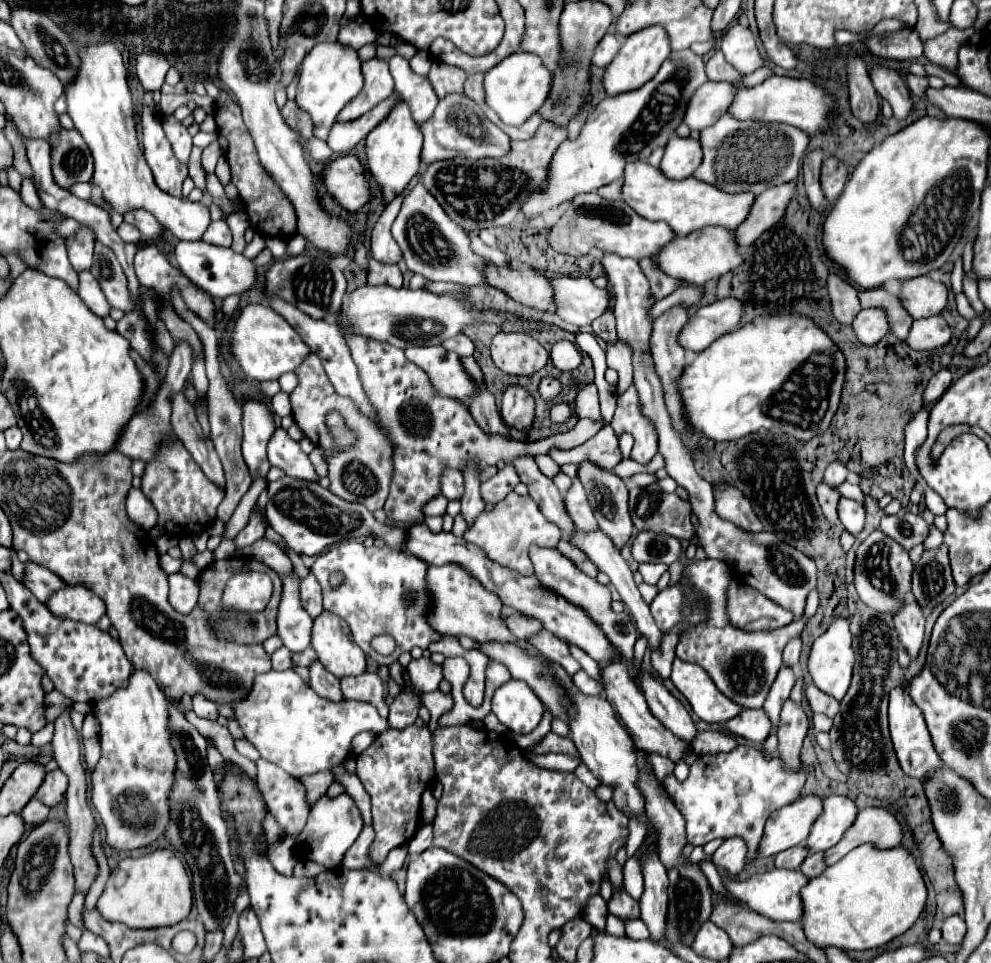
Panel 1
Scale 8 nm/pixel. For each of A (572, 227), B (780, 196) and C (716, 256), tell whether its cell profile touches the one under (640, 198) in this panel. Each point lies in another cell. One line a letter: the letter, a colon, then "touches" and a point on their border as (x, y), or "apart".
A: touches (648, 219)
B: touches (748, 213)
C: touches (706, 227)

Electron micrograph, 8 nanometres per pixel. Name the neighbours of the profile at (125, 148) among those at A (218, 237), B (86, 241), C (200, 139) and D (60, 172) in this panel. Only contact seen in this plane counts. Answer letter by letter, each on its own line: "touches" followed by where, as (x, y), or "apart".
A: touches (205, 230)
B: apart
C: apart
D: touches (88, 150)

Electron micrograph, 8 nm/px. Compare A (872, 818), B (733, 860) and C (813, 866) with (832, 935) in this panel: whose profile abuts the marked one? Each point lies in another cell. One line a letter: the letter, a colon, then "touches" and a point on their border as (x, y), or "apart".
A: touches (860, 845)
B: apart
C: touches (819, 874)

